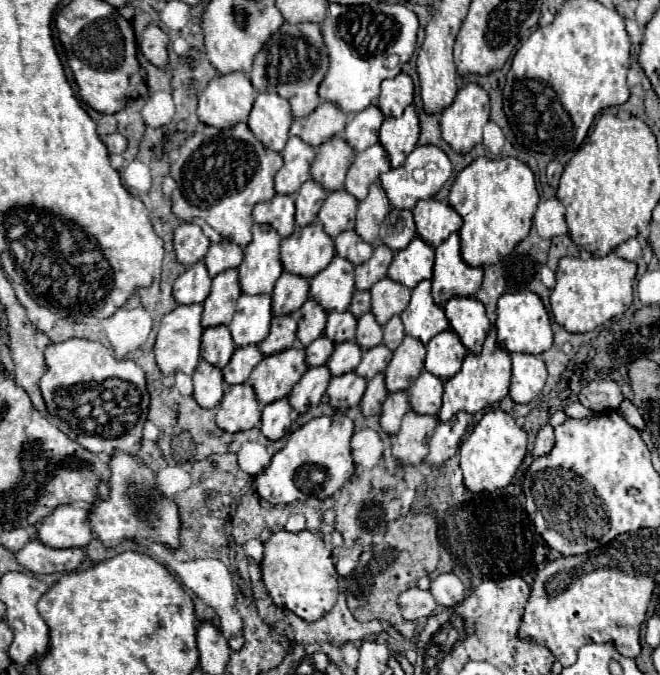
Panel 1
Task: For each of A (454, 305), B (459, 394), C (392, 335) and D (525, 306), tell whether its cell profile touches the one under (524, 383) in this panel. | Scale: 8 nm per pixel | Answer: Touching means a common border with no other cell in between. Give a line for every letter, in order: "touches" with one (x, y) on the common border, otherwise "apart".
A: apart
B: touches (511, 374)
C: apart
D: touches (526, 353)

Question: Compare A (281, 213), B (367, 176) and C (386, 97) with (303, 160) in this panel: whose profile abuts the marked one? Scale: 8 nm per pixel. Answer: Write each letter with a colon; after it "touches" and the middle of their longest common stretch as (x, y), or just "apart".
A: touches (284, 194)
B: apart
C: apart

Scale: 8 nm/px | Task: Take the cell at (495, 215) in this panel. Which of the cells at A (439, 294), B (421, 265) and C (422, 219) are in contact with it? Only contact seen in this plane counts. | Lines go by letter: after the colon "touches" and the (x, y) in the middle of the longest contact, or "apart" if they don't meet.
A: touches (462, 257)
B: apart
C: touches (456, 213)

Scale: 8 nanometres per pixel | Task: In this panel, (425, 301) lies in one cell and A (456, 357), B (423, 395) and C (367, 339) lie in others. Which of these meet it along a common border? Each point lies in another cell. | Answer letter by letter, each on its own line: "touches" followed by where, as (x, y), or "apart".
A: touches (436, 335)
B: apart
C: apart

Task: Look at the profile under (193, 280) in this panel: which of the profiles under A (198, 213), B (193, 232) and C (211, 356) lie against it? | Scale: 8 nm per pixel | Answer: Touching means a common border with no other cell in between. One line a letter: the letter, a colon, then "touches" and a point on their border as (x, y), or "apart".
A: apart
B: touches (195, 263)
C: apart

